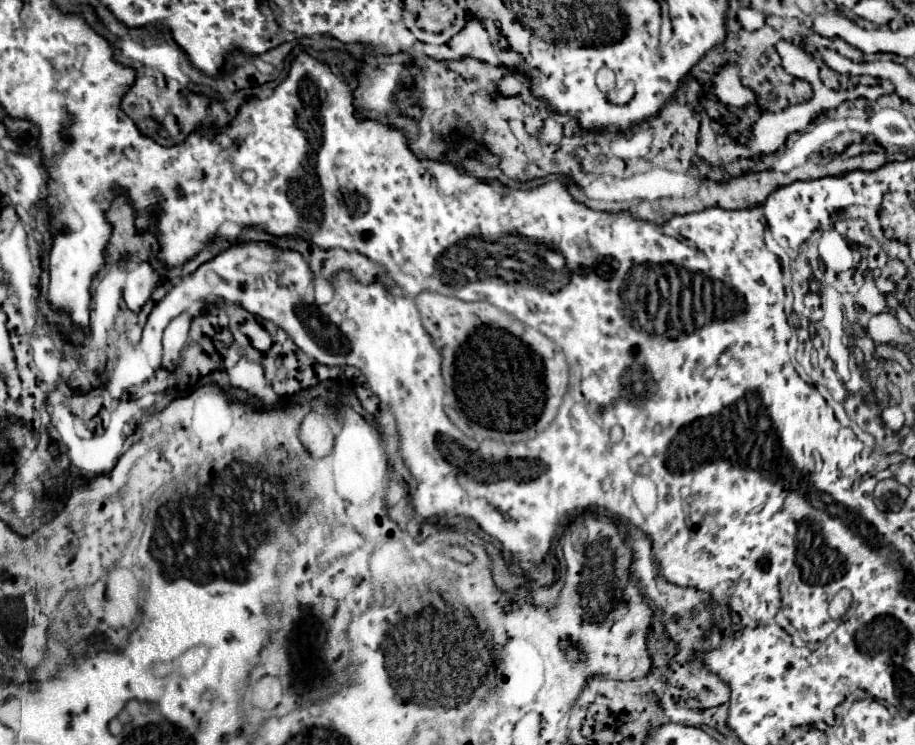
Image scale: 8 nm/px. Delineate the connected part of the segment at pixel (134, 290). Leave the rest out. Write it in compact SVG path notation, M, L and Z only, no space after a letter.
M148 263L128 265L124 301L130 311L138 313L142 309L142 305L150 299L150 293L156 287L156 281L158 281L158 277Z

